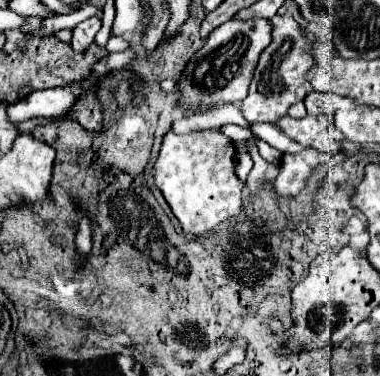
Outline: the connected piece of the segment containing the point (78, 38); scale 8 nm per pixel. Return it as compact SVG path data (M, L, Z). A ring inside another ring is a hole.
M89 17L85 19L83 23L79 23L77 27L73 27L71 31L71 47L75 51L85 51L93 39L95 39L95 33L101 29L101 19L99 17Z

